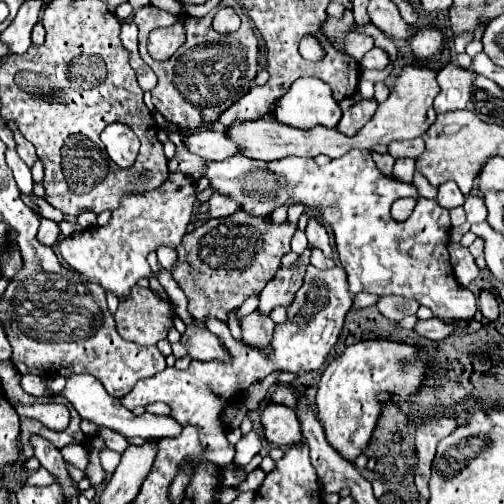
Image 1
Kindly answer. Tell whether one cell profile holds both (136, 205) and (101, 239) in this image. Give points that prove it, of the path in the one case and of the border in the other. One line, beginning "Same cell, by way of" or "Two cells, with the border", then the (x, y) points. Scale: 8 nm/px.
Same cell, by way of (119, 222)

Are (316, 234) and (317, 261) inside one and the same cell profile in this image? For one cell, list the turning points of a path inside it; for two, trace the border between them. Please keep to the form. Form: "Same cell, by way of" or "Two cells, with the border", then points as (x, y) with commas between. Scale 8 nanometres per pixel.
Two cells, with the border (311, 247), (319, 248), (319, 250), (323, 252), (323, 254), (326, 257), (335, 258)

